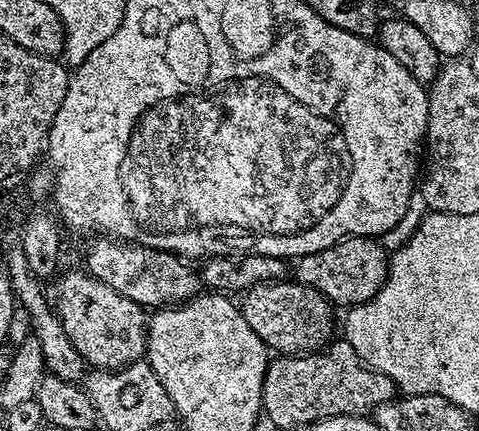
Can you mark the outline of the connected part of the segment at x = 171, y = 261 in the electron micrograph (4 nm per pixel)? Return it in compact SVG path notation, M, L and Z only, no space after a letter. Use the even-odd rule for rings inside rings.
M102 235L90 245L86 253L85 272L100 283L112 287L120 295L132 299L132 303L157 311L163 307L181 305L203 292L202 278L189 269L187 262L168 250L156 250L152 246L135 245L129 241L111 239Z

